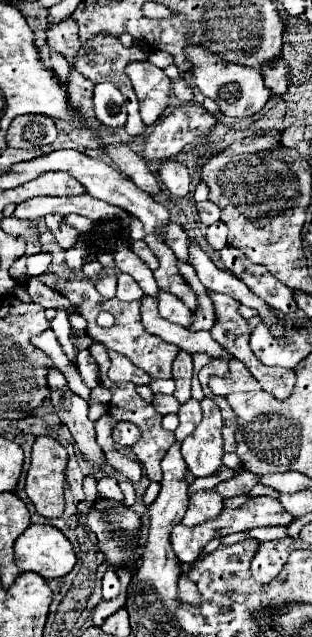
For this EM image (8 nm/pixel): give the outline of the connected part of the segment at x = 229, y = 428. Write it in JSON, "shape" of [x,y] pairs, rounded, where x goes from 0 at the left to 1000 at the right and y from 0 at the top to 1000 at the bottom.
{"shape":[[[683,619],[683,631],[702,637],[702,644],[715,650],[715,706],[747,710],[760,703],[760,694],[753,694],[753,647],[740,644],[740,637],[728,637],[721,625],[702,625],[702,622]]]}

